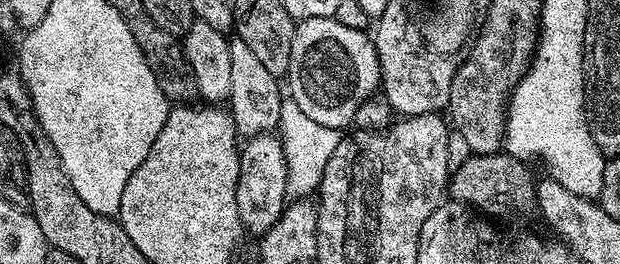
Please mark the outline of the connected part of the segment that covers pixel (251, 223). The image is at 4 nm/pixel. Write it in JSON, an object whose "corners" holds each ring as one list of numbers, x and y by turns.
{"corners":[[265,132,251,136,240,148,240,174,236,186,236,210,240,210,240,222,247,233,261,238,282,216,288,205,288,166,282,141,277,135]]}

